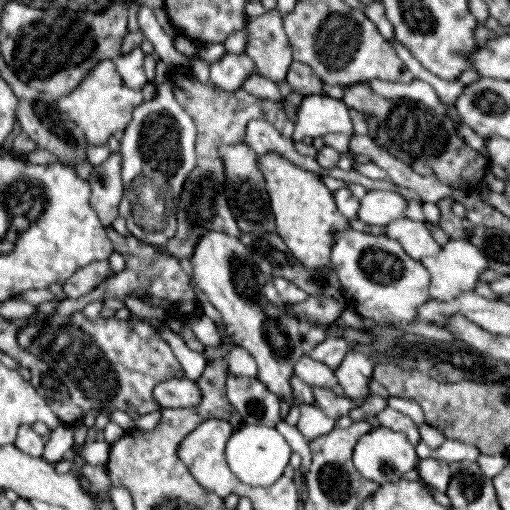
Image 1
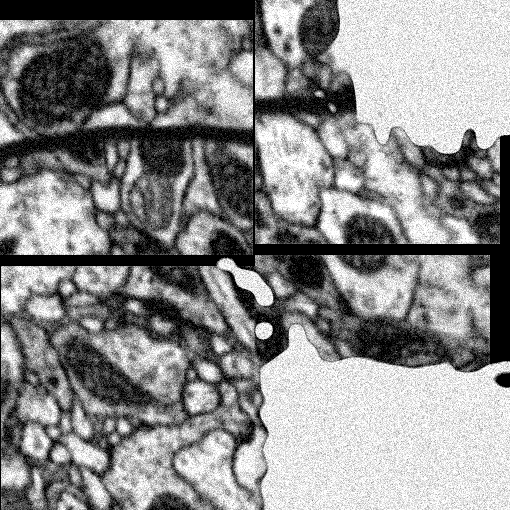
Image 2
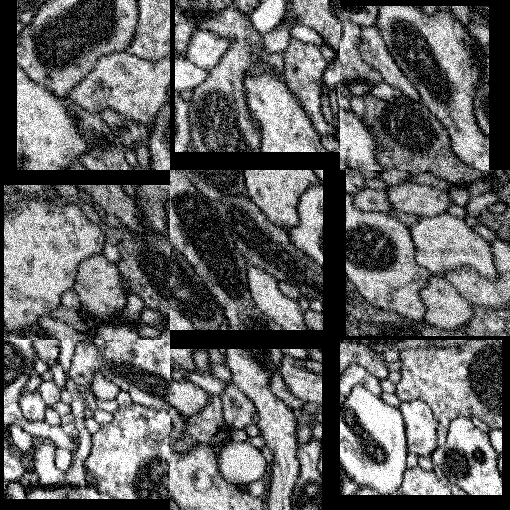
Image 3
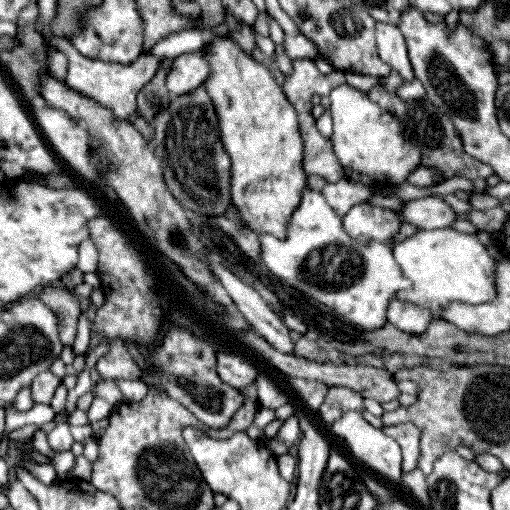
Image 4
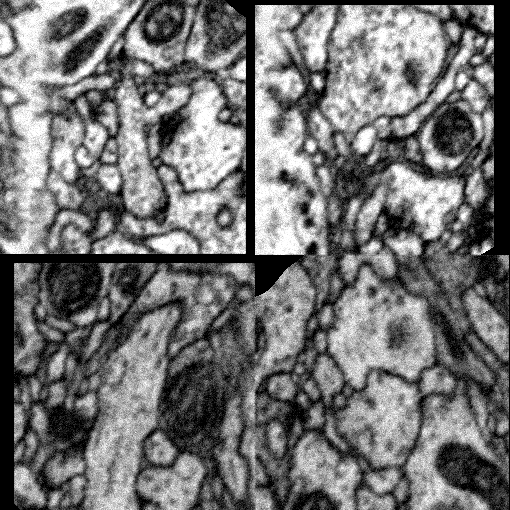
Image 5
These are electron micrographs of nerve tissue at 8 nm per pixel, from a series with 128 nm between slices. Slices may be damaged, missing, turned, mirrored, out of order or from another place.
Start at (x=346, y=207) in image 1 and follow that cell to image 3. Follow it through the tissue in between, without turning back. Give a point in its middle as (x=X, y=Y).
(x=368, y=200)

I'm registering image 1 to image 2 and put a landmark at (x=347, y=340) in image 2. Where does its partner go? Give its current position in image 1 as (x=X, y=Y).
(x=361, y=344)

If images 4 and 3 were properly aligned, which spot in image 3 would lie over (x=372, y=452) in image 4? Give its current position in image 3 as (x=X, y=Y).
(x=379, y=421)

